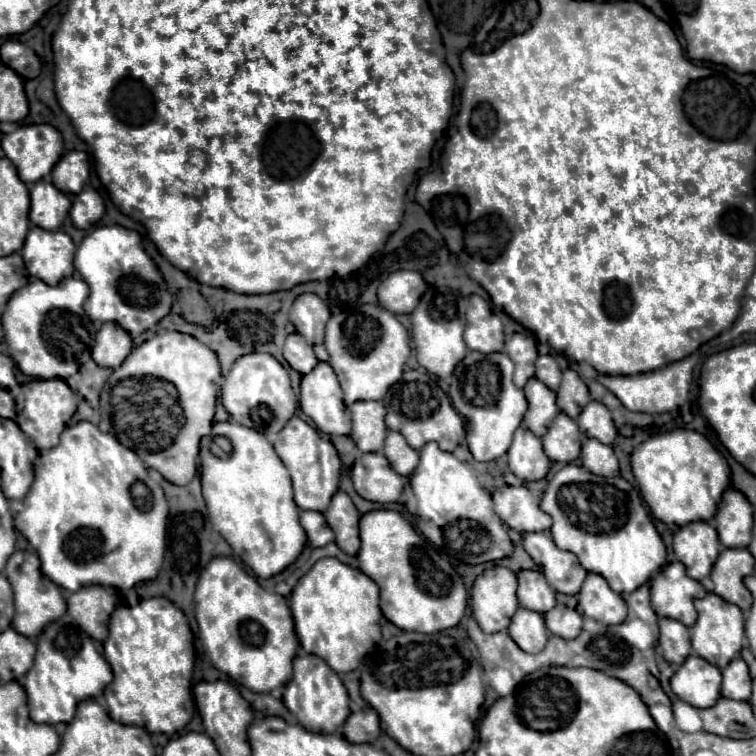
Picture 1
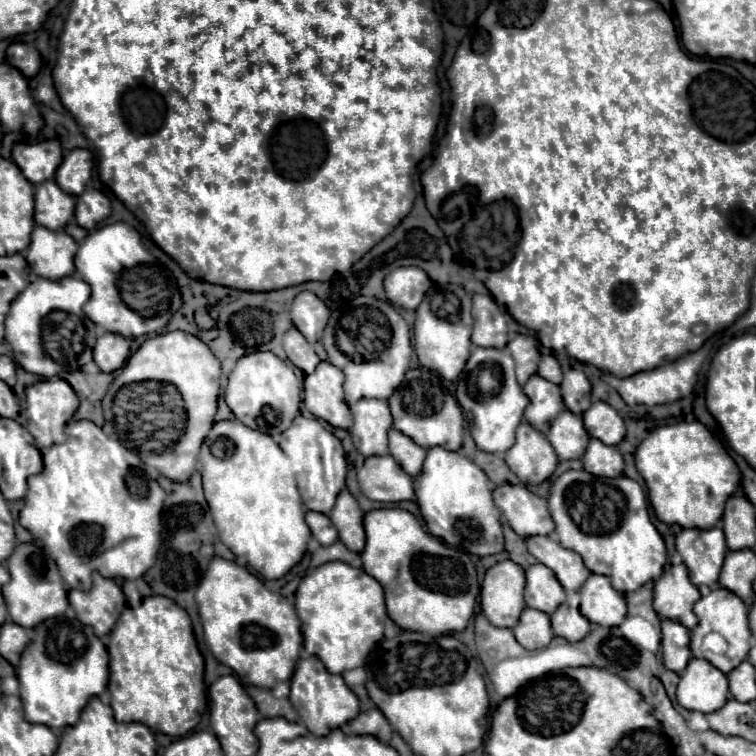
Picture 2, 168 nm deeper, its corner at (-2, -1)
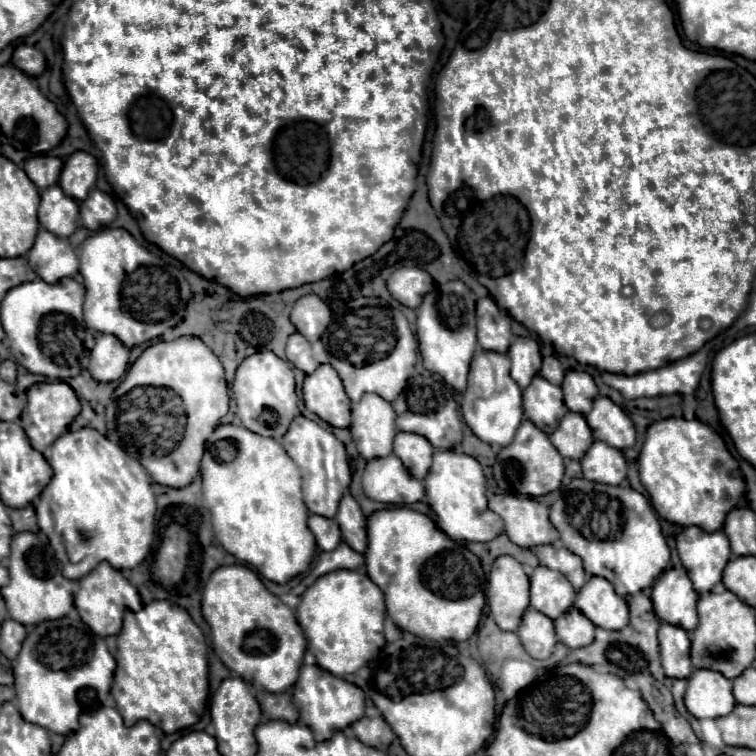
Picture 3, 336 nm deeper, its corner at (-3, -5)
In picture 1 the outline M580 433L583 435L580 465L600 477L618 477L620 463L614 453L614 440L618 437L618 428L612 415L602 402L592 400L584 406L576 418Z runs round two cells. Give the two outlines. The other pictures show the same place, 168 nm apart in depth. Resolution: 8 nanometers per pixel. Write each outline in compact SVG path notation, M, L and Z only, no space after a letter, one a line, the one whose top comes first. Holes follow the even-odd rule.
M588 402L576 421L583 438L596 438L596 441L604 445L612 445L618 437L618 428L615 427L610 411L602 402Z
M583 438L580 459L583 469L600 477L618 477L620 463L612 445L604 445L596 438Z

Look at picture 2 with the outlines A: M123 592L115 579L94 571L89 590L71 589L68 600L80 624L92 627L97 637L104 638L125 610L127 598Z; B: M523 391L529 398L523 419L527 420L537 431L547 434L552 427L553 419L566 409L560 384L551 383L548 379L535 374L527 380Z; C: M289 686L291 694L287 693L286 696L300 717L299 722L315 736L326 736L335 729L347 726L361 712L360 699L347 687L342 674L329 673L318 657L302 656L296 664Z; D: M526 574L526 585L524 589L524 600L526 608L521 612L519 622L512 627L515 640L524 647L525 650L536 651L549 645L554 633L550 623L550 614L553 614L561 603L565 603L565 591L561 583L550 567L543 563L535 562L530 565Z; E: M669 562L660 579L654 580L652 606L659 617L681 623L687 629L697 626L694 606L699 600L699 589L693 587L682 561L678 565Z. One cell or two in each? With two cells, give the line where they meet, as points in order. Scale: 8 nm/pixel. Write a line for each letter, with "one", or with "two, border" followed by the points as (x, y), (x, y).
A: one
B: one
C: one
D: two, border (526, 607), (536, 608), (549, 614)
E: one

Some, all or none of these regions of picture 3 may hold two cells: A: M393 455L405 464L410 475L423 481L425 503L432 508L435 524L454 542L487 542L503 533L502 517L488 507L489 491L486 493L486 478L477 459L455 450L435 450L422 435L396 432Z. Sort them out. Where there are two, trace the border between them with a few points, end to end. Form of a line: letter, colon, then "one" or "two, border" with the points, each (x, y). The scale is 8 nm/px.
A: two, border (435, 450), (432, 453), (432, 460), (423, 480)

